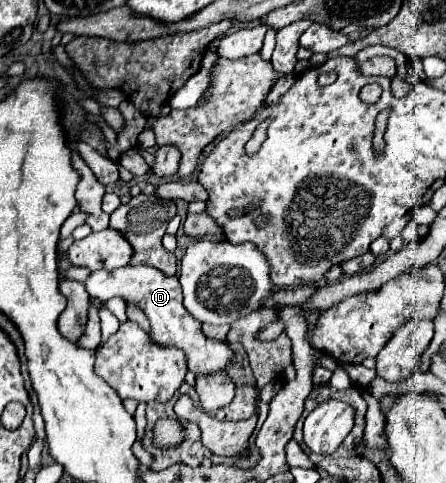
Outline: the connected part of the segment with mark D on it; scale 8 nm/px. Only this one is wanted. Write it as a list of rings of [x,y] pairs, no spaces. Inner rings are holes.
[[[121,266],[117,270],[97,270],[91,272],[91,276],[85,282],[87,292],[105,302],[113,296],[121,296],[125,302],[135,304],[139,310],[143,310],[143,314],[149,318],[151,324],[151,332],[149,338],[157,344],[157,346],[175,346],[179,350],[185,352],[189,370],[197,376],[197,374],[213,374],[213,372],[221,372],[225,370],[231,362],[235,362],[235,352],[231,350],[231,346],[225,340],[215,340],[203,334],[201,324],[191,318],[191,314],[183,308],[181,304],[181,286],[177,282],[177,276],[165,276],[161,274],[157,268],[153,266]]]

